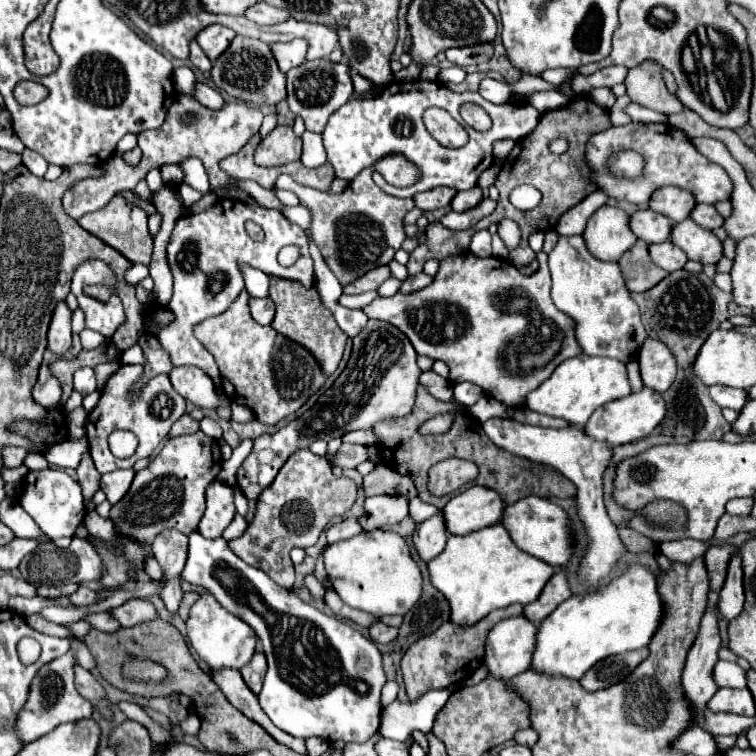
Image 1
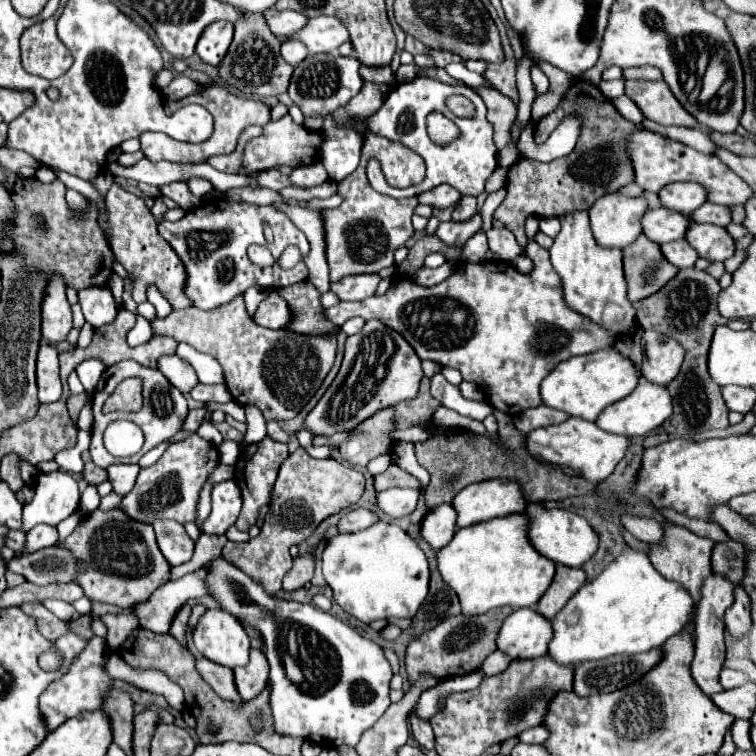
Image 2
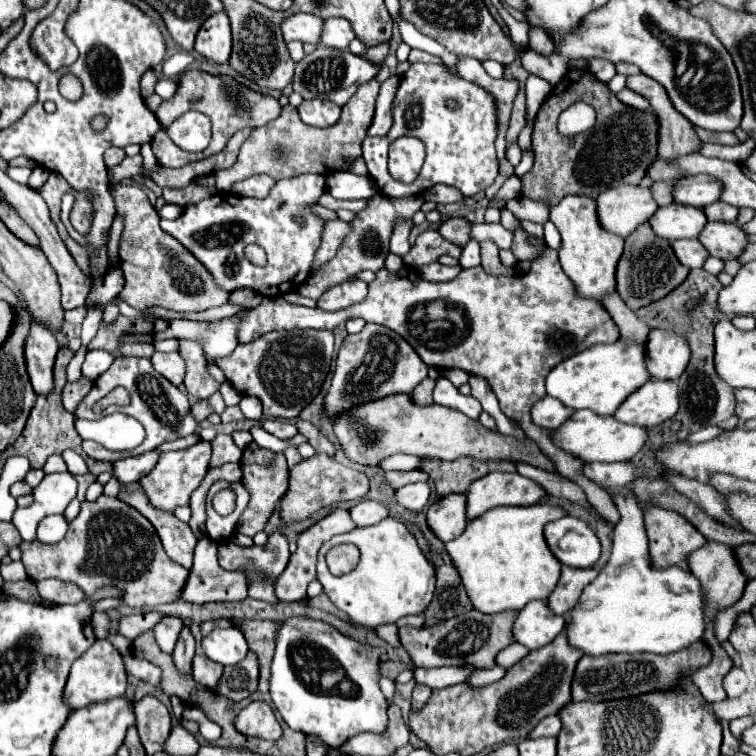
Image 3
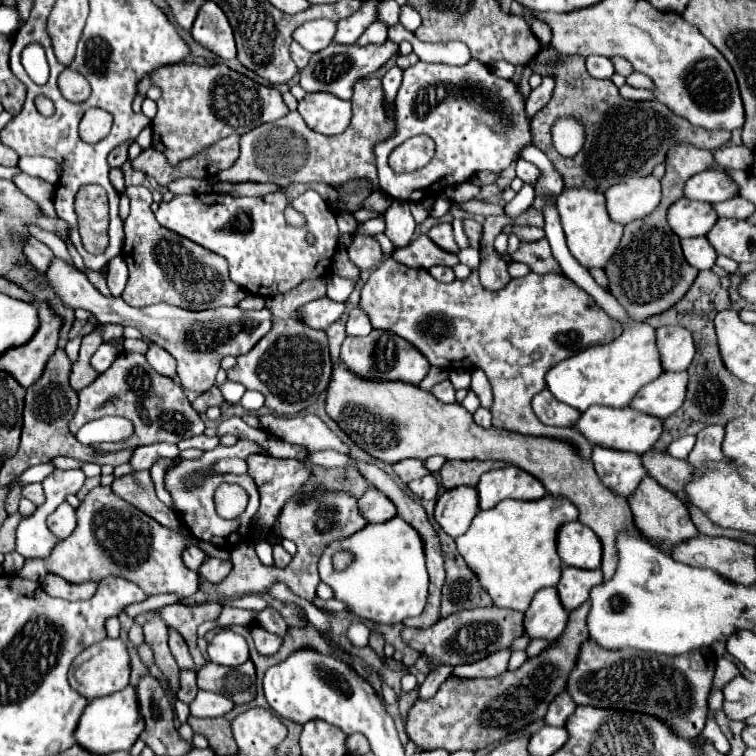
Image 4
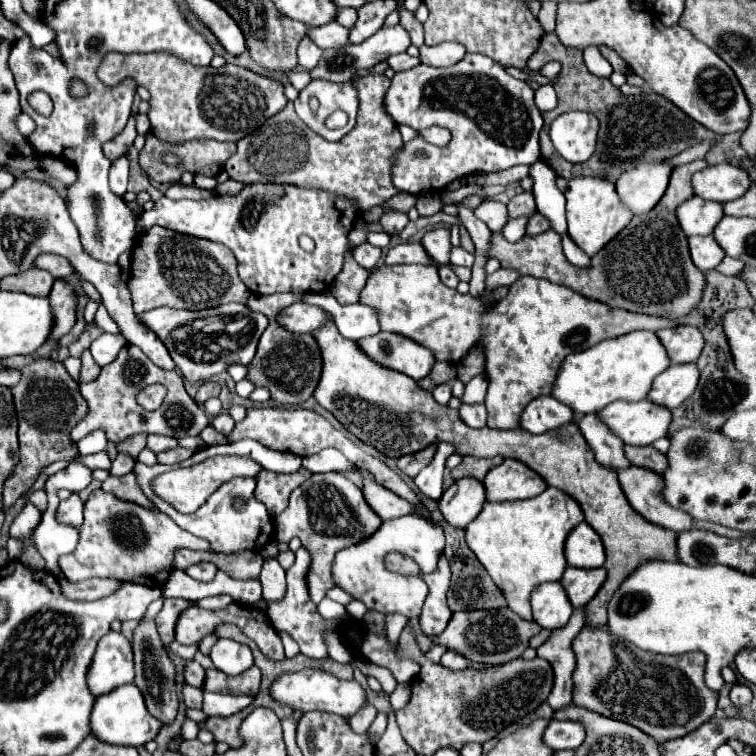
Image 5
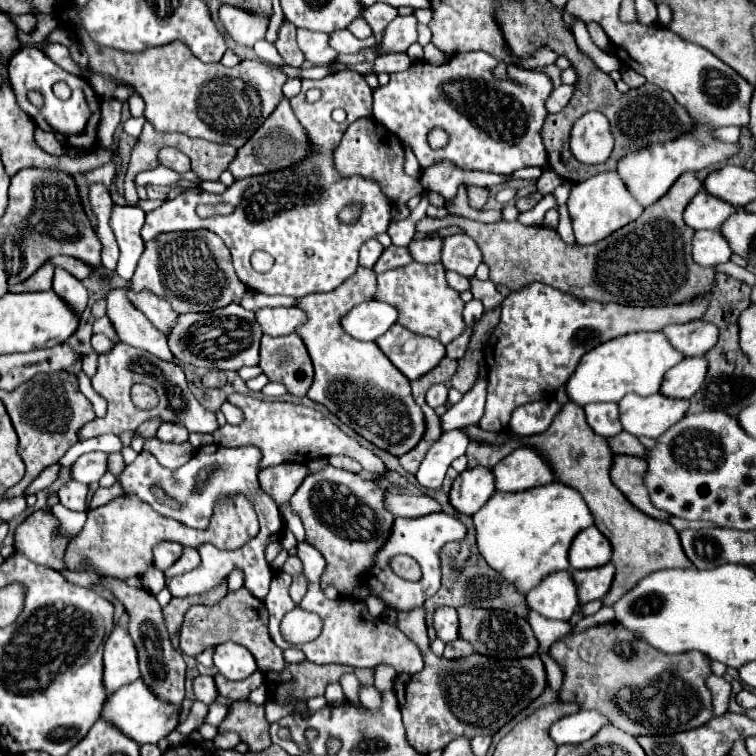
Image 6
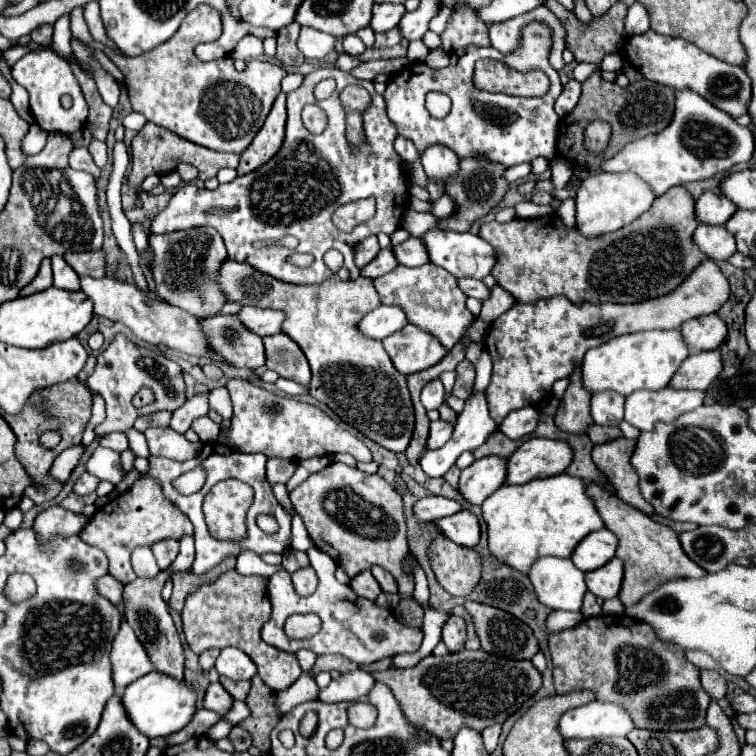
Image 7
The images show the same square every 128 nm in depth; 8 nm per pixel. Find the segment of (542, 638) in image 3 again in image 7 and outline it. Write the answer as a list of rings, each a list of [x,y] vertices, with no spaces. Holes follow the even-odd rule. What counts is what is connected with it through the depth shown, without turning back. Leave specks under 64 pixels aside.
[[[540,558],[528,574],[536,598],[550,610],[578,612],[586,592],[584,572],[578,570],[570,558]]]

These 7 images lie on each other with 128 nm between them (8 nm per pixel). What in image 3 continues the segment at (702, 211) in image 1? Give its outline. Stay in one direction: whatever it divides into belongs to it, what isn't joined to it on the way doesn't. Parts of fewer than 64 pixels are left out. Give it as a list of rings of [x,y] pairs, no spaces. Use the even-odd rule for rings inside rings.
[[[714,202],[704,208],[704,214],[708,220],[720,220],[720,222],[736,222],[738,208],[724,204],[724,202]]]

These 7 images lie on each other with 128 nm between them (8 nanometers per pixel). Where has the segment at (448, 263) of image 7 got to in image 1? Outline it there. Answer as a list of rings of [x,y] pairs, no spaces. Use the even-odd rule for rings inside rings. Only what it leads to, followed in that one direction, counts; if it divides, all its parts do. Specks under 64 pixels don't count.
[[[480,230],[472,236],[470,250],[476,256],[492,256],[492,234],[488,230]]]

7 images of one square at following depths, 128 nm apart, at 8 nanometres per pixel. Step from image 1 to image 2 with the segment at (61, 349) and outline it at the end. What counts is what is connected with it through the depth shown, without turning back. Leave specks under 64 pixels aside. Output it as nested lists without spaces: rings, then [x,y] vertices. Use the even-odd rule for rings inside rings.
[[[56,276],[52,284],[48,284],[48,292],[44,296],[42,308],[42,338],[48,344],[64,342],[68,332],[72,330],[72,308],[66,300],[66,284]]]

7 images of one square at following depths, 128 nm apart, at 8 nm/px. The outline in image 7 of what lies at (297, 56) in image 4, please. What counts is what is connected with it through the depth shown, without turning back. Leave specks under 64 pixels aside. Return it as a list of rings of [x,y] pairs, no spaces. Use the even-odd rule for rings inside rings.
[[[302,28],[300,38],[298,38],[298,48],[308,60],[324,60],[328,54],[332,54],[336,48],[336,38],[328,36],[326,32],[312,30],[312,28]]]

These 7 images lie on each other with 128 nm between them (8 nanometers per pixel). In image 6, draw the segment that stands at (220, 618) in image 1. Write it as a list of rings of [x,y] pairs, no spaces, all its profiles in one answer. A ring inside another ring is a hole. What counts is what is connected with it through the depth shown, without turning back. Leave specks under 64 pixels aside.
[[[224,642],[216,646],[214,666],[228,680],[242,680],[258,670],[252,652],[236,642]]]

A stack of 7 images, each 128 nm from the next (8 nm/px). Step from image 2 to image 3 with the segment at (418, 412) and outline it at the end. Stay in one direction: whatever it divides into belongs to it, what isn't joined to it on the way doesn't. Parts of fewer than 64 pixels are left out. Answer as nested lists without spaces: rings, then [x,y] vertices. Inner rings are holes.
[[[428,378],[424,380],[420,386],[416,386],[416,390],[410,394],[412,402],[418,406],[430,406],[432,404],[432,394],[430,394],[430,386],[434,386],[434,380]]]

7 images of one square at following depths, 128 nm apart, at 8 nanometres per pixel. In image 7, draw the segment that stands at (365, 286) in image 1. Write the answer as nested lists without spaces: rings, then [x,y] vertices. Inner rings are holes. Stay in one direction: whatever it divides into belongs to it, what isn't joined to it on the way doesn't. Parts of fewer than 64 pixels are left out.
[[[244,306],[238,316],[246,324],[246,328],[256,332],[258,336],[272,336],[282,332],[282,322],[286,320],[286,314],[282,310],[258,306]]]

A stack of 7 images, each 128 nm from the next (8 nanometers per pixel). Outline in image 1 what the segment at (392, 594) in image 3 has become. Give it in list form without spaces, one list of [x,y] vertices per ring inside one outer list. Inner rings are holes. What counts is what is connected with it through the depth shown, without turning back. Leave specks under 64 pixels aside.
[[[388,530],[362,532],[324,550],[326,572],[338,580],[338,596],[344,604],[370,612],[380,618],[386,614],[408,612],[422,594],[422,576],[410,554],[408,544]]]

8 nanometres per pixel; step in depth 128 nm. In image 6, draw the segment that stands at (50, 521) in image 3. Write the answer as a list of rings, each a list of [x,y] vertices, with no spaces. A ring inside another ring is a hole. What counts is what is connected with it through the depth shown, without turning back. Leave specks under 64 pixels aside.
[[[74,480],[66,482],[58,494],[60,494],[60,502],[68,508],[68,510],[74,510],[74,512],[84,512],[88,506],[86,506],[86,492],[88,492],[88,486],[84,484],[76,484]]]

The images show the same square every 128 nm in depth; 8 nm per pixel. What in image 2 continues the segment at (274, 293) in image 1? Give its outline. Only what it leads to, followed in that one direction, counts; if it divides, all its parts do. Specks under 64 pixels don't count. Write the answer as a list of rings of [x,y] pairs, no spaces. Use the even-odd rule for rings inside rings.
[[[312,282],[292,284],[278,290],[278,294],[288,302],[288,308],[292,312],[292,320],[286,330],[308,336],[336,336],[340,332],[340,326],[326,318],[324,306],[320,304],[322,294]]]

